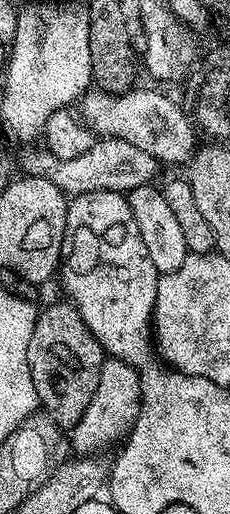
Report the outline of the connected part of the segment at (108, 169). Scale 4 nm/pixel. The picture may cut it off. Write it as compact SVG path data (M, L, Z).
M117 137L97 138L85 154L78 158L57 158L46 146L28 147L23 156L24 173L27 176L45 178L53 182L68 197L74 198L90 192L132 192L137 186L152 183L161 169L161 164L152 154L147 154L133 142L119 140Z

